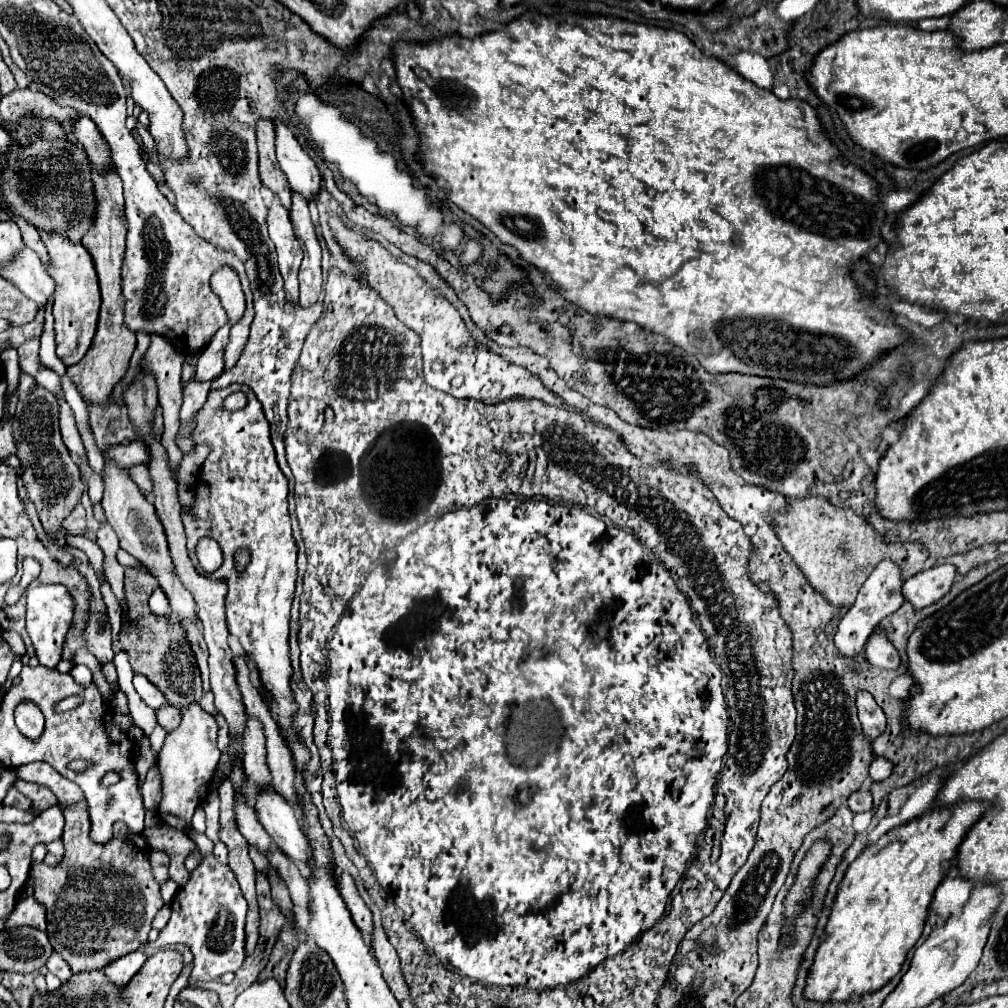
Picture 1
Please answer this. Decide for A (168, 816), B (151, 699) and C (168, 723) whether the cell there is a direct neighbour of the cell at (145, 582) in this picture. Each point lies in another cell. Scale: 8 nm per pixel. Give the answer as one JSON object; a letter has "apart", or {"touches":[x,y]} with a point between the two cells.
{"A":{"touches":[190,704]},"B":{"touches":[153,684]},"C":{"touches":[172,705]}}

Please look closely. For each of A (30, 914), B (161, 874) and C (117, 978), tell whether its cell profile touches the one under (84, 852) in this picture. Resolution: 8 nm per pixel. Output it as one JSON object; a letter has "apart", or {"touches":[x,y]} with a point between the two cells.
{"A":{"touches":[44,910]},"B":{"touches":[151,870]},"C":{"touches":[121,956]}}

